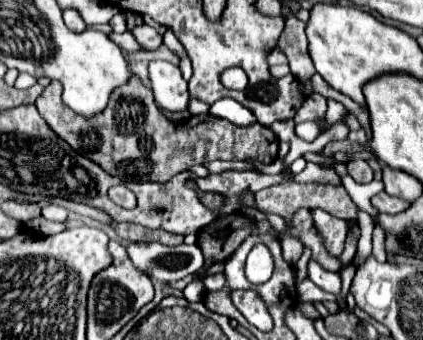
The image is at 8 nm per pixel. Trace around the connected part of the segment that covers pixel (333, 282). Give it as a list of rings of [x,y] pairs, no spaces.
[[[309,262],[309,280],[313,280],[319,288],[323,288],[325,292],[331,292],[337,296],[337,304],[343,308],[343,310],[349,310],[347,302],[343,300],[341,296],[341,276],[339,272],[327,272],[323,270],[317,262]]]

